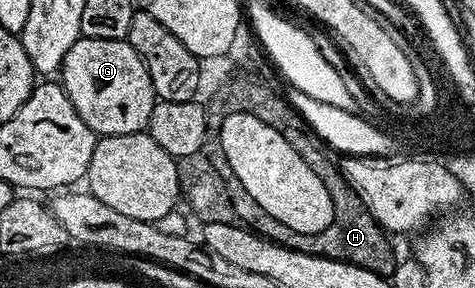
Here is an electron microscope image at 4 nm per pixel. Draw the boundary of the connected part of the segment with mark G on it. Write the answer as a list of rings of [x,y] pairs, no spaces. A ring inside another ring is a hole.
[[[79,36],[76,44],[68,48],[68,56],[64,56],[60,81],[68,92],[68,100],[72,100],[72,108],[80,112],[80,120],[84,120],[84,124],[88,124],[88,128],[92,128],[95,135],[136,134],[149,127],[156,95],[152,80],[148,76],[148,68],[139,54],[131,48],[129,41],[120,38],[100,40]]]

